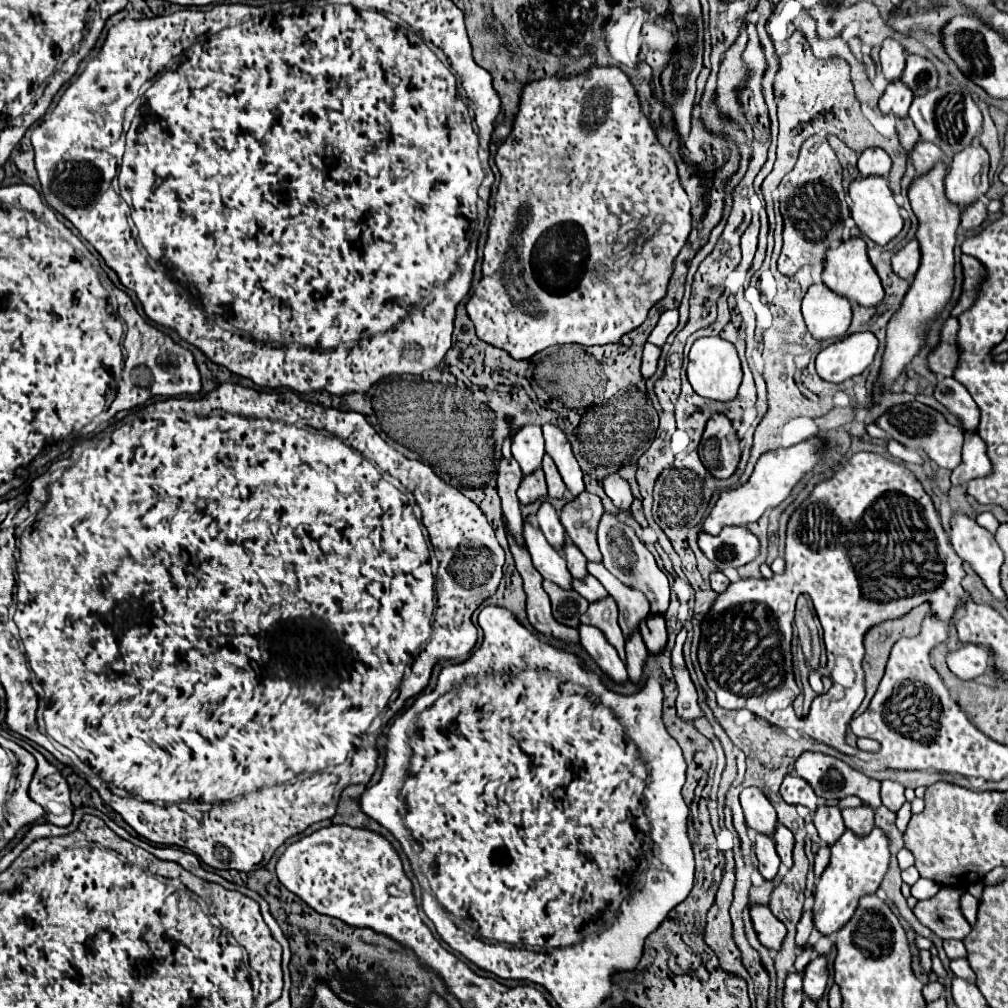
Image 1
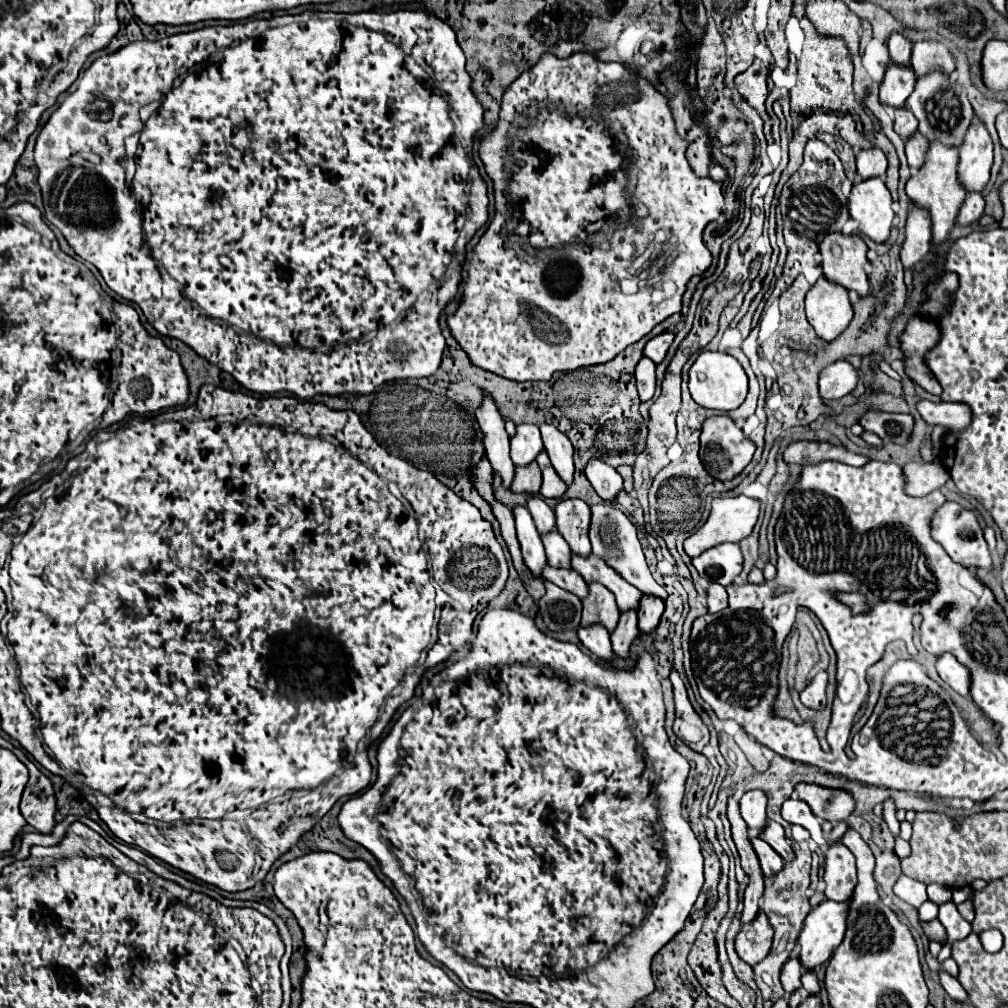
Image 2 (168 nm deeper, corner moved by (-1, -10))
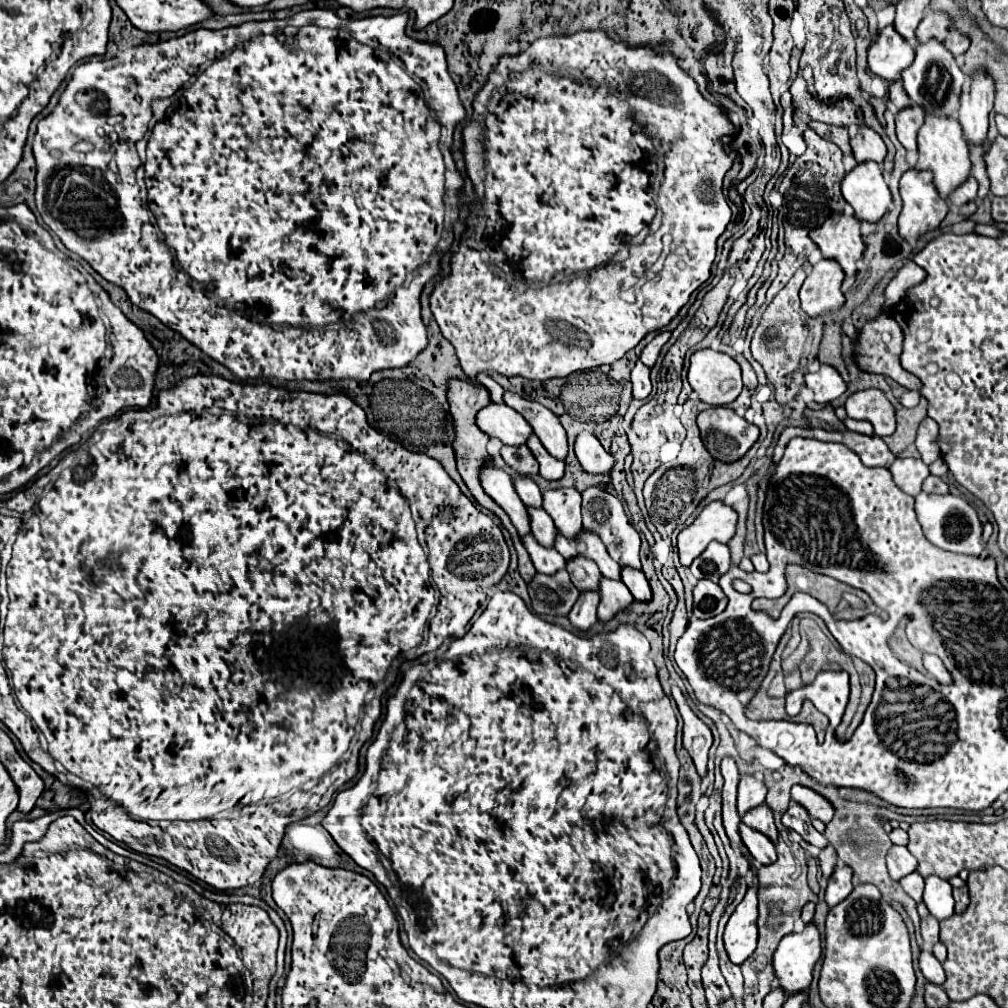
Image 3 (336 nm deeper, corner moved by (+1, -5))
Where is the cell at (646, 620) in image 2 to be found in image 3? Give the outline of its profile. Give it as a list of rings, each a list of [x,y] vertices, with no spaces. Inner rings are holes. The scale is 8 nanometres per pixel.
[[[631,567],[621,569],[621,581],[627,585],[627,589],[633,593],[637,601],[651,599],[651,587],[643,575],[643,571],[635,571]]]

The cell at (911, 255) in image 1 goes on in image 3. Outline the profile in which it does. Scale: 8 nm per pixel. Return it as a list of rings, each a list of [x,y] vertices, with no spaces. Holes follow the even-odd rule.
[[[909,169],[901,177],[903,211],[899,215],[899,233],[905,241],[913,243],[923,233],[933,231],[945,219],[949,205],[935,191],[931,171]]]

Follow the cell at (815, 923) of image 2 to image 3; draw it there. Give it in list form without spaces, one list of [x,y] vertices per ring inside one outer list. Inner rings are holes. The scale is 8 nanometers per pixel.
[[[813,923],[805,925],[801,933],[785,935],[773,955],[773,973],[777,985],[787,993],[803,993],[811,985],[811,973],[821,957],[821,933]]]

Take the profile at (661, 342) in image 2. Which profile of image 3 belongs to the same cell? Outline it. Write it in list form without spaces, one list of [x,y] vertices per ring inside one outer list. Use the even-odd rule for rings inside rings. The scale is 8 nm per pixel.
[[[659,333],[659,335],[657,335],[657,337],[643,349],[643,353],[641,353],[641,361],[643,361],[643,365],[653,367],[655,361],[657,361],[657,357],[659,357],[661,347],[663,347],[667,341],[669,341],[669,333]]]

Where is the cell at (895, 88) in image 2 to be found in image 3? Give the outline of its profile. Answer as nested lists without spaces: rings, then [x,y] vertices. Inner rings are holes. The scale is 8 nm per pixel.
[[[893,25],[879,29],[867,49],[869,69],[885,81],[901,79],[901,71],[911,65],[913,57],[913,47],[895,31]]]

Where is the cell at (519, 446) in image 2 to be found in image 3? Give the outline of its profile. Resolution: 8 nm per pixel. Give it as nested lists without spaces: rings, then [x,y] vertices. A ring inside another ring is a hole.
[[[489,403],[477,413],[475,425],[491,439],[499,439],[503,445],[523,445],[533,433],[529,423],[505,403]]]

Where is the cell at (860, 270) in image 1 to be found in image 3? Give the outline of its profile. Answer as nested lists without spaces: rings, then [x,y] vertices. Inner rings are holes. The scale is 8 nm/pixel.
[[[843,213],[831,215],[821,227],[811,231],[825,259],[835,259],[845,275],[857,273],[857,261],[863,257],[865,243],[861,239],[861,221]]]

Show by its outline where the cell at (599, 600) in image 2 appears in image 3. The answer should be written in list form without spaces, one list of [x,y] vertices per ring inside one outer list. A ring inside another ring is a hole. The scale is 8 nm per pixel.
[[[575,557],[567,561],[567,571],[571,575],[573,585],[583,593],[583,591],[599,591],[599,579],[601,571],[599,567],[587,559],[587,557]]]

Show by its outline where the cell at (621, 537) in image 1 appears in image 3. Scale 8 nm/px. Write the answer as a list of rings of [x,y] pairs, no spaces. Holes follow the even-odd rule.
[[[593,485],[593,487],[587,487],[583,493],[583,527],[597,533],[601,537],[601,541],[605,543],[609,555],[619,563],[619,565],[629,565],[629,567],[635,567],[635,569],[641,569],[641,563],[639,563],[639,533],[629,525],[629,519],[623,511],[623,505],[621,501],[611,495],[609,491],[605,491],[603,487],[599,485]]]

